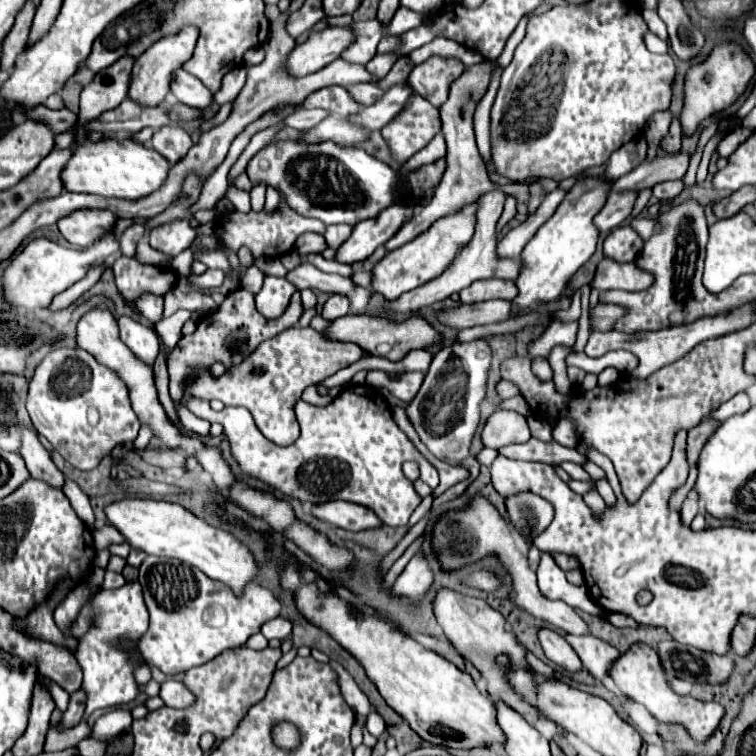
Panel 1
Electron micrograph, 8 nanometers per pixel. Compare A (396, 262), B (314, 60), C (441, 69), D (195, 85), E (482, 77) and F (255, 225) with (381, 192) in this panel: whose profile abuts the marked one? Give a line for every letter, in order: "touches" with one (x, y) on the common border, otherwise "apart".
A: apart
B: apart
C: apart
D: apart
E: touches (438, 184)
F: touches (301, 214)

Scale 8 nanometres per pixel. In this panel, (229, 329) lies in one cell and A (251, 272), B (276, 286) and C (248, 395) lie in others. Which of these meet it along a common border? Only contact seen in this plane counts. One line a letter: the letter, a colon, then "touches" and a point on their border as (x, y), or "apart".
A: touches (248, 291)
B: touches (277, 316)
C: touches (261, 343)

